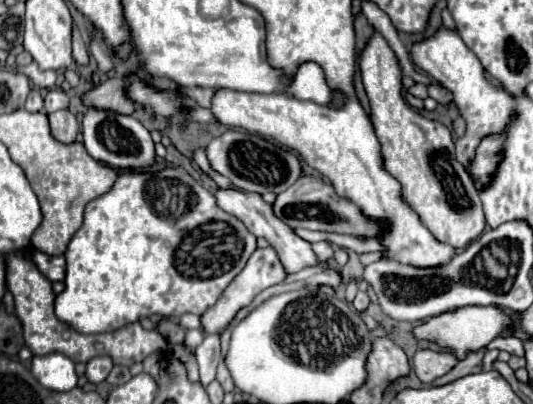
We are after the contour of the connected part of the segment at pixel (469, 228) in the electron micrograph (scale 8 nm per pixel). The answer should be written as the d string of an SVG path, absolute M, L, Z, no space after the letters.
M372 33L360 53L360 73L370 99L370 119L380 141L384 169L402 185L402 199L418 213L430 233L454 249L466 247L486 229L482 201L468 171L456 161L454 139L446 125L416 113L402 97L402 71L398 57L378 35Z

